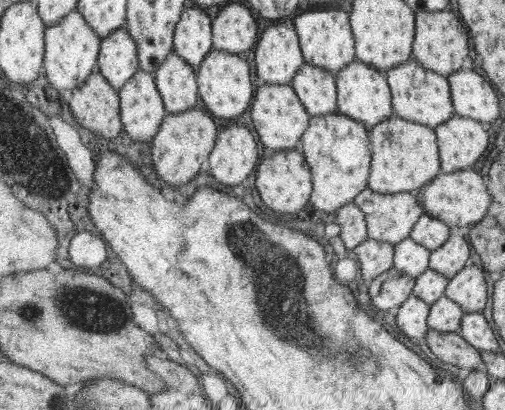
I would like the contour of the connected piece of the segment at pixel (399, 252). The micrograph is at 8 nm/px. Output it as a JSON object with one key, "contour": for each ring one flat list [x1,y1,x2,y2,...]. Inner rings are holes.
{"contour":[[407,238,395,245,393,267,416,279,429,268,430,255,432,251,426,246]]}

